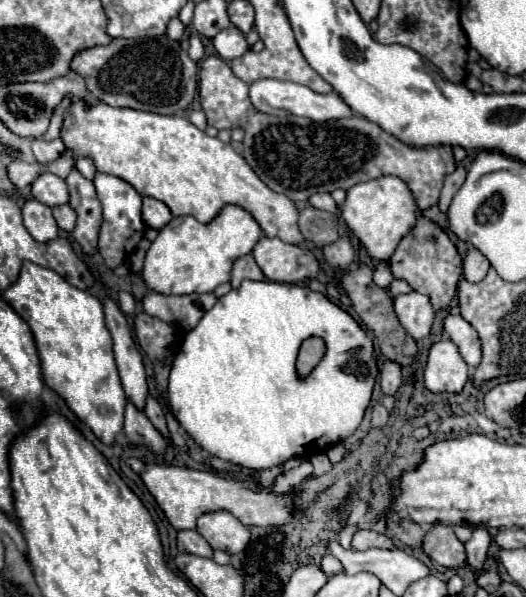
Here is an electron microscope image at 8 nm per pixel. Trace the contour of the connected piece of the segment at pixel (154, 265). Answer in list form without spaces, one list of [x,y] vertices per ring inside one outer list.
[[[225,206],[209,224],[201,224],[193,216],[177,216],[159,232],[147,250],[143,282],[151,292],[165,296],[213,292],[219,284],[229,282],[233,262],[249,254],[261,236],[261,226],[239,206]]]

